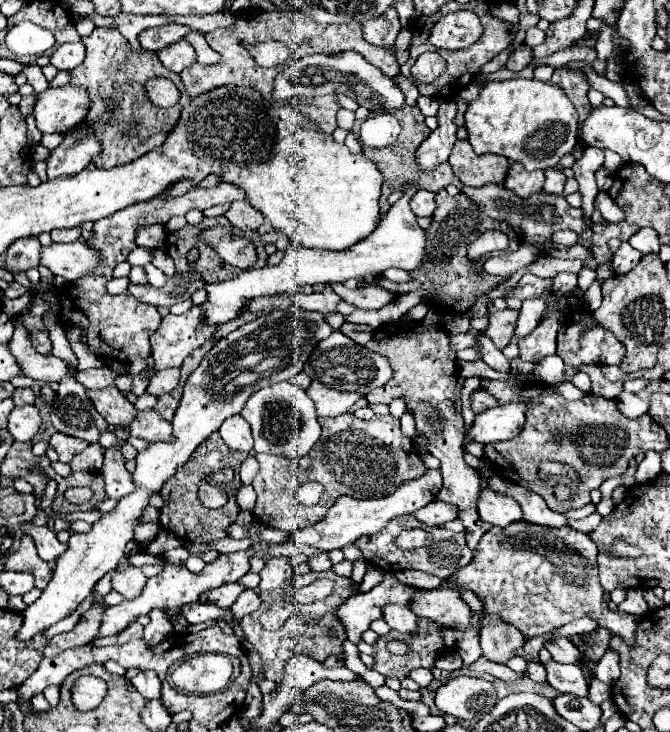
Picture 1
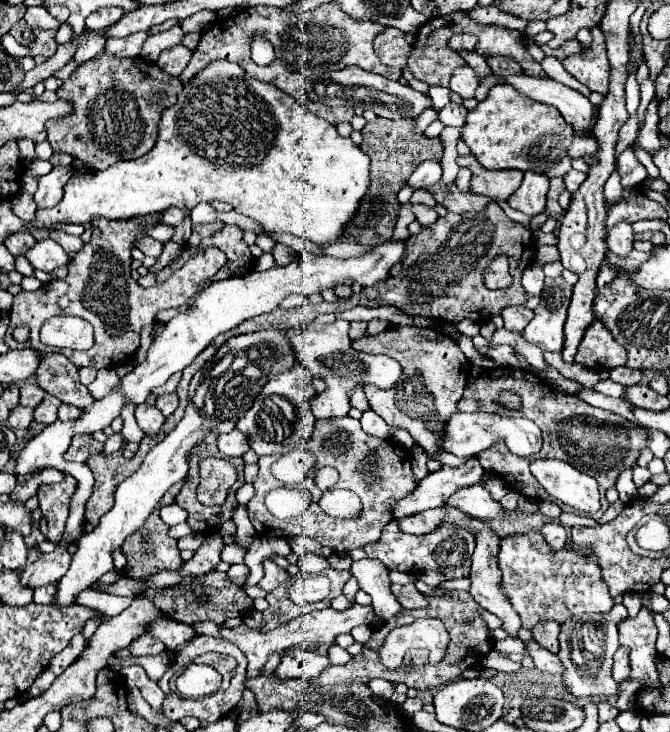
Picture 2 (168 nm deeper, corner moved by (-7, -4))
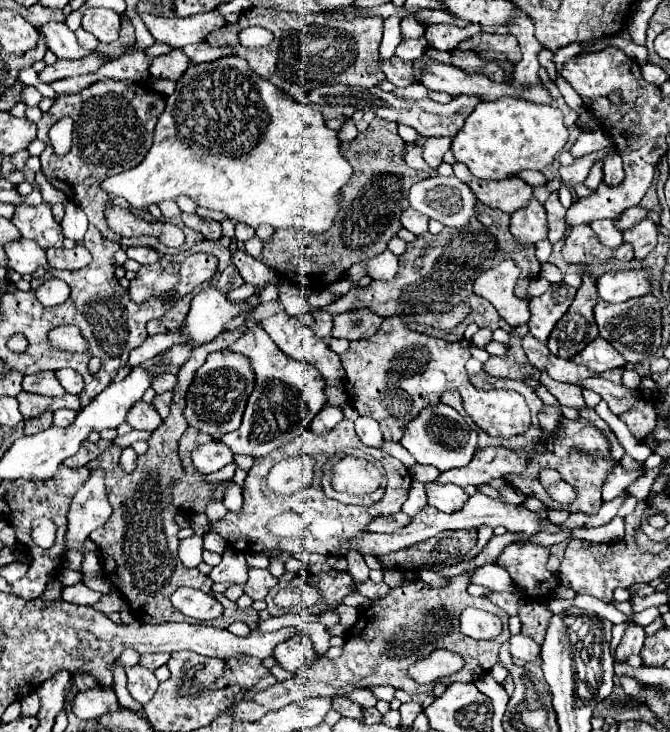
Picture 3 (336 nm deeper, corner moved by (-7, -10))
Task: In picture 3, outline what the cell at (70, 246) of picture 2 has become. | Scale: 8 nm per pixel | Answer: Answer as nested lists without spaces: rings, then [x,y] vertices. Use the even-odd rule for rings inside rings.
[[[75,246],[71,250],[67,248],[49,248],[47,260],[51,268],[59,270],[79,270],[91,262],[91,254],[85,246]]]

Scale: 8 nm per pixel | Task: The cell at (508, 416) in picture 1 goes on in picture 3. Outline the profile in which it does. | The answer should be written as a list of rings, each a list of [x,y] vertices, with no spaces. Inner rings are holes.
[[[437,404],[423,408],[423,412],[419,412],[417,418],[407,422],[407,428],[403,430],[403,438],[399,440],[399,444],[405,450],[409,450],[415,462],[431,464],[439,472],[445,472],[451,468],[463,468],[471,462],[469,456],[473,456],[477,450],[477,432],[469,426],[463,426],[463,416],[455,408]]]

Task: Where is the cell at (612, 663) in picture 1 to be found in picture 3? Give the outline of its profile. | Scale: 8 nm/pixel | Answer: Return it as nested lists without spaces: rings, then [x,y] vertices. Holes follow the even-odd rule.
[[[631,620],[627,632],[623,634],[623,640],[621,640],[619,648],[617,648],[617,662],[621,658],[629,658],[631,654],[639,654],[641,646],[643,646],[643,640],[645,640],[643,626],[639,626],[635,620]]]

